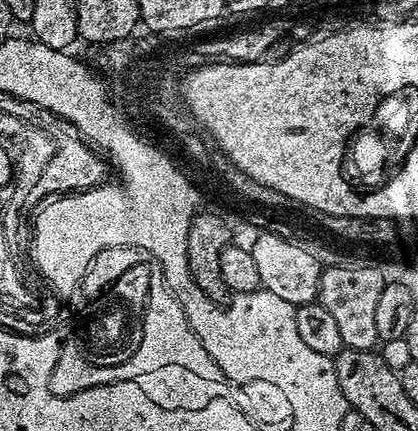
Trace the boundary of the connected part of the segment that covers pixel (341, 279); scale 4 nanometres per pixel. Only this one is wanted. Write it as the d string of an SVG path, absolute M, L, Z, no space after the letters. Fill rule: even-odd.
M328 266L321 272L316 301L331 312L339 327L342 347L350 350L373 350L379 339L375 332L375 307L387 278L377 266Z

